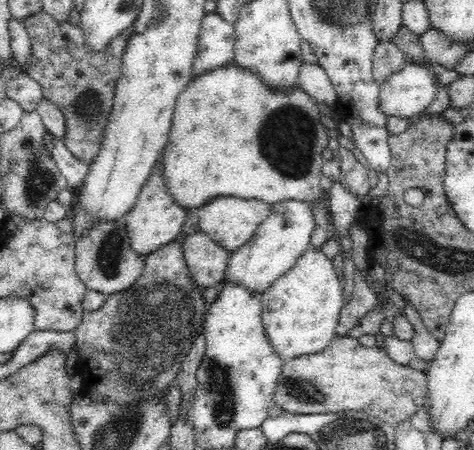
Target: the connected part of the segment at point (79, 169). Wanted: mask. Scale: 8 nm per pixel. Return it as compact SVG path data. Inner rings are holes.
M54 138L54 148L50 155L55 160L60 174L66 179L69 189L75 192L84 184L88 176L89 165L70 154L61 138Z

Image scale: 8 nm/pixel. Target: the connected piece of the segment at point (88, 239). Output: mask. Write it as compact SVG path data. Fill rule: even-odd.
M98 219L86 227L75 242L75 263L78 277L86 288L112 295L119 290L126 290L140 278L146 262L146 255L136 253L132 239L128 235L128 225L120 220Z

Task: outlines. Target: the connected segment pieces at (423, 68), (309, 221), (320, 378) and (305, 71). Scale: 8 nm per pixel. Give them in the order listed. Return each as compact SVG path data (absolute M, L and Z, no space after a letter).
M409 60L380 84L380 105L389 116L416 119L432 104L440 84L432 63Z
M283 200L271 204L268 216L257 226L252 238L228 260L225 280L238 281L254 292L263 293L275 280L288 272L296 260L310 248L316 230L316 217L309 203L301 200Z
M336 336L331 344L321 352L296 356L283 360L281 380L276 388L273 402L290 414L318 414L318 412L342 412L343 410L360 410L366 414L381 418L392 428L402 420L409 420L426 403L429 396L427 375L423 371L414 371L410 366L394 363L387 353L374 348L364 348L358 339L350 336Z
M305 62L299 72L297 84L316 102L337 106L337 94L328 73L319 64Z

